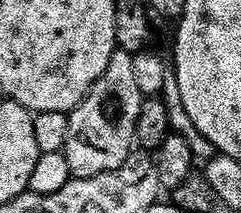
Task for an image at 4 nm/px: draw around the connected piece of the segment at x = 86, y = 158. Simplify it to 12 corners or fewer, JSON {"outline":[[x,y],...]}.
{"outline":[[133,53],[68,113],[70,177],[116,172],[135,146],[142,99]]}

